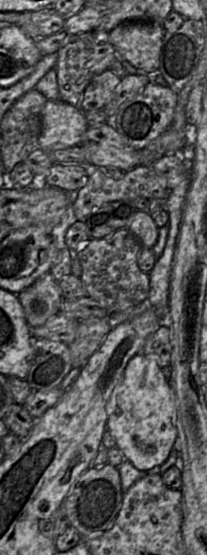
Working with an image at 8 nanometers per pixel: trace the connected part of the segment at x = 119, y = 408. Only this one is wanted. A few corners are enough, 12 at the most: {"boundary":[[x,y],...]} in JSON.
{"boundary":[[139,353],[108,404],[107,430],[137,469],[177,439],[175,394]]}

